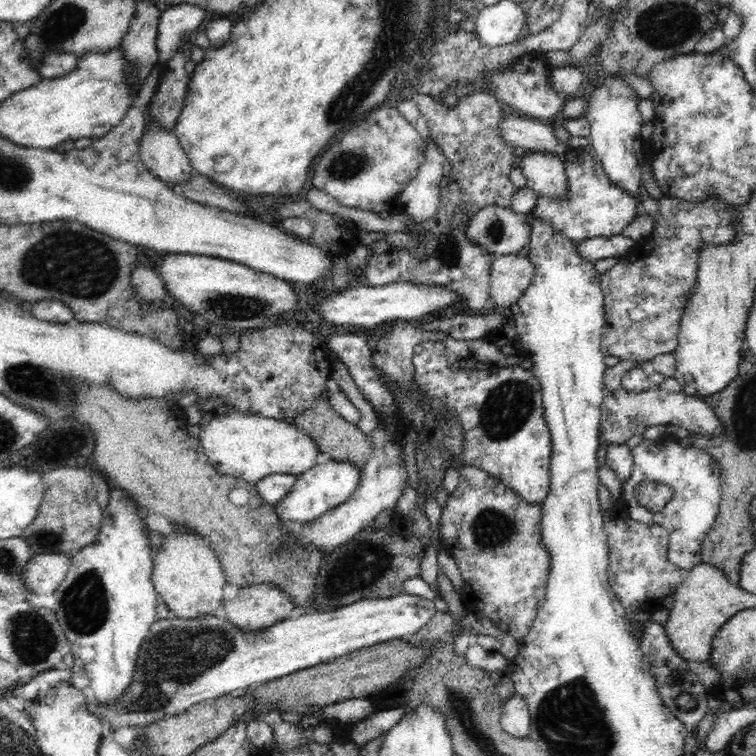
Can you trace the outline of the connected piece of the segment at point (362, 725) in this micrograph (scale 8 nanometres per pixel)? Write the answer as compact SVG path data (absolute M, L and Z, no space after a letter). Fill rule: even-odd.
M395 707L390 710L375 711L370 717L358 721L351 729L351 738L359 749L365 746L365 742L382 736L395 726L405 715L405 707Z

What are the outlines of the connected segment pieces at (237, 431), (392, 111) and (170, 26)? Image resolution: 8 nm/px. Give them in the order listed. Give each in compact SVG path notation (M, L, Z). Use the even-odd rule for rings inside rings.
M219 409L206 411L198 425L201 429L200 443L209 463L223 475L242 479L254 486L268 475L293 474L299 477L322 460L314 439L282 419L242 413L238 409Z
M385 103L372 110L372 112L368 114L366 122L363 121L361 124L358 124L358 126L350 128L350 130L346 129L346 132L342 134L342 138L340 138L340 140L336 140L336 142L334 142L334 144L332 144L332 146L322 154L322 156L320 156L320 162L316 164L314 174L312 174L312 186L323 191L326 195L335 198L340 204L342 204L342 206L347 206L347 208L366 210L374 213L387 210L388 207L395 208L395 204L398 201L400 194L402 194L404 188L416 177L420 166L424 163L426 148L427 143L425 140L420 137L420 133L418 133L416 128L414 128L414 126L412 126L404 116L400 115L400 111L398 111L396 105Z
M182 3L170 5L160 14L156 36L158 62L164 63L168 60L170 54L181 45L181 38L199 28L198 26L206 20L207 11L200 5Z

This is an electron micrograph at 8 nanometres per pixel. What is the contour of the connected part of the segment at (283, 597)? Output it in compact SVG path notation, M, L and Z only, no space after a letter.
M272 583L241 588L232 600L224 600L227 619L243 632L262 632L294 612L294 599Z

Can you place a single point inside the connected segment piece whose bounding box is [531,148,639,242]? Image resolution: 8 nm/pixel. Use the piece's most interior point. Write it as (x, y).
(594, 207)

